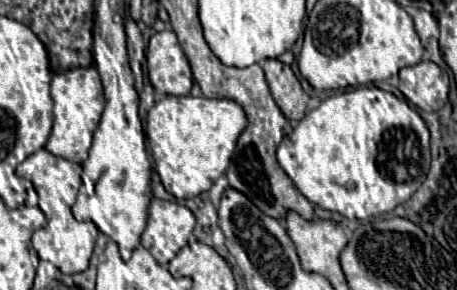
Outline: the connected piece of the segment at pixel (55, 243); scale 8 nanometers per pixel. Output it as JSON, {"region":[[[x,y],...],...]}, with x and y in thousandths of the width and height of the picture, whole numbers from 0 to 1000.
{"region":[[[98,510],[63,538],[35,579],[35,600],[70,628],[81,676],[85,676],[85,717],[103,745],[103,800],[98,779],[77,793],[72,807],[72,848],[90,897],[112,903],[125,917],[138,945],[168,945],[182,938],[199,897],[204,855],[208,855],[208,772],[199,766],[168,766],[155,738],[155,710],[164,703],[168,662],[177,648],[179,579],[175,569],[151,559],[142,545],[125,545]]]}

